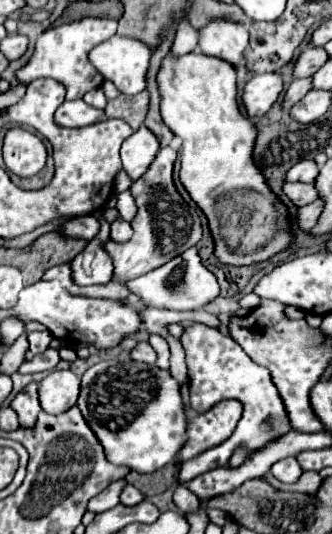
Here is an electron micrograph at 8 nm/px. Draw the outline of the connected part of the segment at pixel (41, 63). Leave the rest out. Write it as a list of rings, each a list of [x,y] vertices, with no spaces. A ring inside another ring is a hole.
[[[86,17],[86,19],[74,21],[74,23],[62,23],[58,27],[48,29],[36,41],[36,51],[34,51],[32,59],[28,61],[28,65],[18,71],[18,79],[28,85],[34,79],[50,77],[66,87],[66,91],[68,91],[66,99],[82,99],[86,95],[86,91],[98,89],[104,83],[102,75],[98,75],[98,71],[94,71],[94,65],[90,63],[88,53],[98,43],[114,37],[116,29],[118,29],[118,21],[98,19],[98,17]]]

